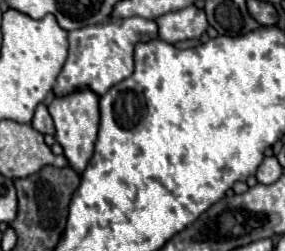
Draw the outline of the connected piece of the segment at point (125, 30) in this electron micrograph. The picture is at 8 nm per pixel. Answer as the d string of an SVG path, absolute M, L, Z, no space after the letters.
M127 17L113 19L107 25L83 27L79 31L69 33L69 55L57 77L55 95L67 95L79 87L89 87L97 95L105 95L109 87L127 79L133 73L133 49L137 43L147 43L159 37L157 21L143 17Z

